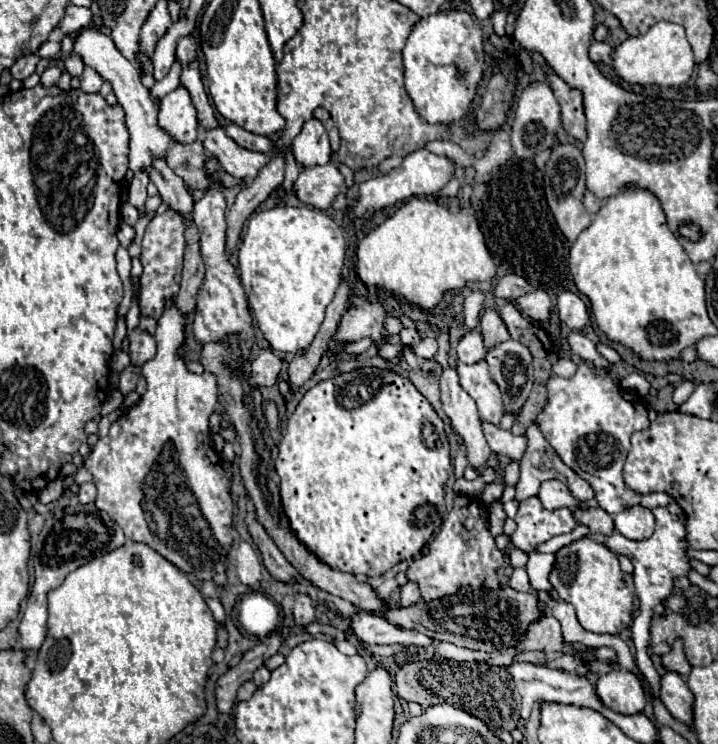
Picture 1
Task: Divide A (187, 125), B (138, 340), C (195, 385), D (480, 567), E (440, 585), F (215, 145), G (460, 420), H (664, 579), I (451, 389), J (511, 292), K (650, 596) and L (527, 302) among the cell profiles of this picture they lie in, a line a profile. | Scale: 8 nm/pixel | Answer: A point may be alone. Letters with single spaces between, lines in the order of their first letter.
A
B
C
D E
F
G I
H K
J
L

